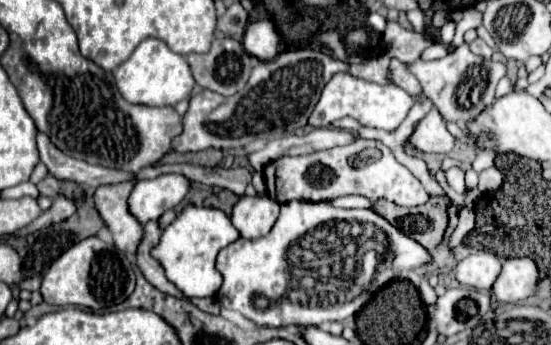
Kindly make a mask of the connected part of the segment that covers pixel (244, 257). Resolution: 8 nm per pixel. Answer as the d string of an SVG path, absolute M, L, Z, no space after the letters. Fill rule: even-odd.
M295 200L295 202L281 204L281 214L267 236L253 240L253 242L239 238L219 252L217 270L223 276L223 286L217 292L217 300L223 308L241 312L245 318L253 320L257 326L271 326L271 328L311 326L311 324L319 326L327 320L343 320L343 318L355 314L361 308L361 304L367 302L371 298L371 294L375 290L379 290L383 284L387 284L393 278L399 278L403 272L407 272L411 268L423 266L425 262L429 262L429 252L423 246L419 246L415 240L407 238L403 232L399 232L395 226L391 226L385 218L377 216L371 210L343 210L343 208L333 208L325 202ZM351 222L371 222L377 228L381 228L387 236L387 250L383 254L381 264L377 266L375 278L359 296L349 294L349 284L341 276L331 272L331 240L337 240L339 228L343 224L351 224Z

